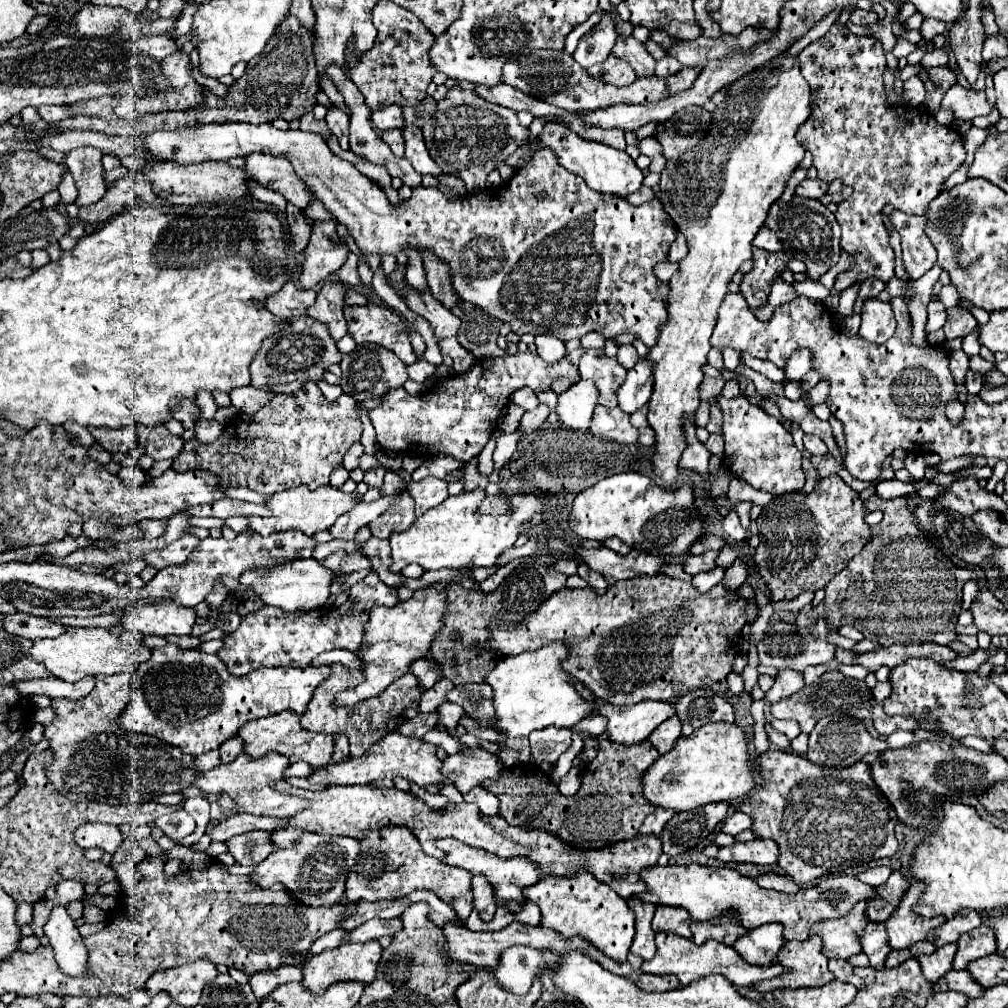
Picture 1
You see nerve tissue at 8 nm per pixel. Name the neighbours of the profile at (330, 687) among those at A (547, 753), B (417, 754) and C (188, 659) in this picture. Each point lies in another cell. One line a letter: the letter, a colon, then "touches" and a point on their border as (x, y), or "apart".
A: apart
B: touches (371, 745)
C: touches (316, 688)

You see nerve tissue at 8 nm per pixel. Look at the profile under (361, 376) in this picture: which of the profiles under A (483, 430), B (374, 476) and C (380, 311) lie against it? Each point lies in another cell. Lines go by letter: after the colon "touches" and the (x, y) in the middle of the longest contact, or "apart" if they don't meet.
A: touches (390, 388)
B: apart
C: touches (386, 349)

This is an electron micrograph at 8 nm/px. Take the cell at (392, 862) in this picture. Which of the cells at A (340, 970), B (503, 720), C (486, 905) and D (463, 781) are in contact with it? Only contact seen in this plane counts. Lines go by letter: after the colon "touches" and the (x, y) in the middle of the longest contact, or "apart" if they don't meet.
A: apart
B: apart
C: touches (471, 892)
D: apart

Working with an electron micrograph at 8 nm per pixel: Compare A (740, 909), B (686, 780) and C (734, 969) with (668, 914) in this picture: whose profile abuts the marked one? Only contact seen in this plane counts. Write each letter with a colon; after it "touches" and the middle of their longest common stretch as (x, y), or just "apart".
A: touches (678, 906)
B: apart
C: touches (675, 934)

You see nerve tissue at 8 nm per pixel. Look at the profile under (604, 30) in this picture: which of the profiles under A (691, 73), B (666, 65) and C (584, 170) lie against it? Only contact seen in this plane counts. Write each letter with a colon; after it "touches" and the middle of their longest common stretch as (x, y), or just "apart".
A: touches (578, 63)
B: apart
C: apart

